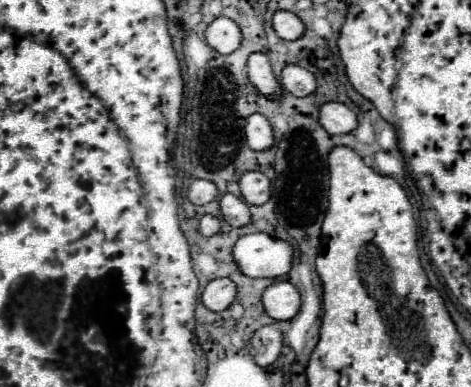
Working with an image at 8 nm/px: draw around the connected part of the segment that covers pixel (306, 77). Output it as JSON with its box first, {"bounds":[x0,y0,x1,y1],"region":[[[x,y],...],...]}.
{"bounds":[280,65,316,97],"region":[[[286,65],[280,75],[280,85],[286,93],[294,97],[306,97],[316,89],[316,79],[308,69],[298,65]]]}

